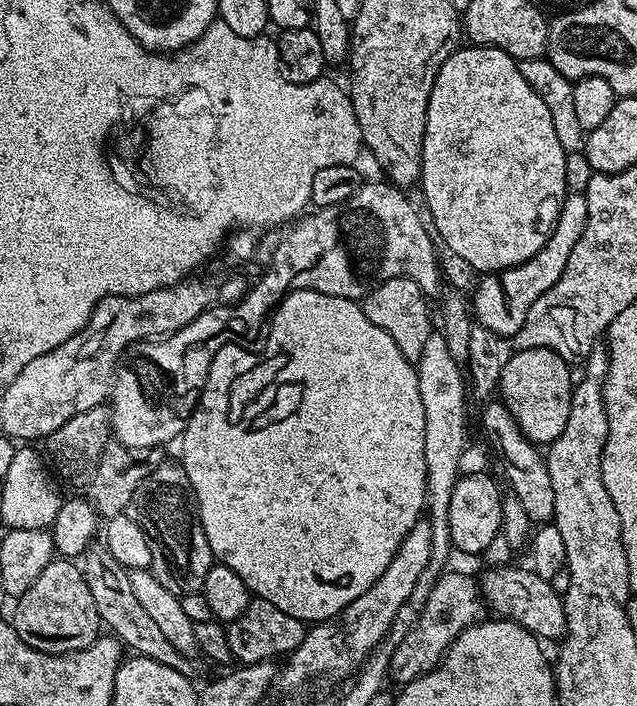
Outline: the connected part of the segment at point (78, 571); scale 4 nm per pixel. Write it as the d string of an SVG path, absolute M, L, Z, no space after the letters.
M53 558L34 586L15 601L16 613L10 616L10 623L26 646L39 652L77 652L101 635L98 606L94 606L81 565L76 564L68 558Z

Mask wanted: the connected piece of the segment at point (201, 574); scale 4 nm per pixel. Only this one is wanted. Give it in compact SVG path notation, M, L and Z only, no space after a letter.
M172 464L153 467L142 486L134 490L130 515L148 535L152 555L150 571L158 578L158 582L162 582L170 594L181 598L189 596L191 592L201 591L214 557L210 542L206 542L200 510L196 507L196 495L190 486L190 478L186 478L186 470L177 465L175 468Z

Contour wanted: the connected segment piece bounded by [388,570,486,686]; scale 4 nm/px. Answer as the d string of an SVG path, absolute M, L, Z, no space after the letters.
M441 571L440 579L430 590L422 606L418 622L408 631L406 638L396 644L388 667L389 681L393 685L396 683L396 686L403 686L434 670L440 665L440 659L446 655L458 634L477 623L485 612L484 598L480 595L480 585L475 579L471 580L464 572Z

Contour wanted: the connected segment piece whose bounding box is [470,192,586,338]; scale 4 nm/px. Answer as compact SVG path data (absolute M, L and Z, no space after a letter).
M568 192L560 207L556 230L550 234L546 246L542 246L542 250L538 250L538 254L534 254L534 258L527 260L525 264L507 268L499 275L485 275L481 279L484 281L477 286L476 293L471 293L470 309L475 323L481 324L487 330L492 330L496 335L507 338L515 336L518 330L522 330L522 326L526 322L526 314L530 314L530 306L534 306L534 302L538 302L538 298L542 294L546 294L546 290L550 290L550 286L554 286L554 282L558 282L558 278L562 278L562 270L566 270L566 262L569 261L574 246L577 244L578 238L582 238L582 230L586 230L586 198L583 192Z

